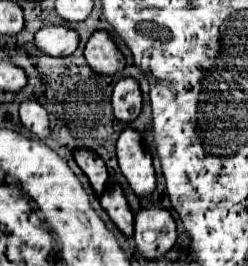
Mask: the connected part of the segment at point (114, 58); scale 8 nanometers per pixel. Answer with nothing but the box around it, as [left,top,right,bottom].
[85,31,125,73]

